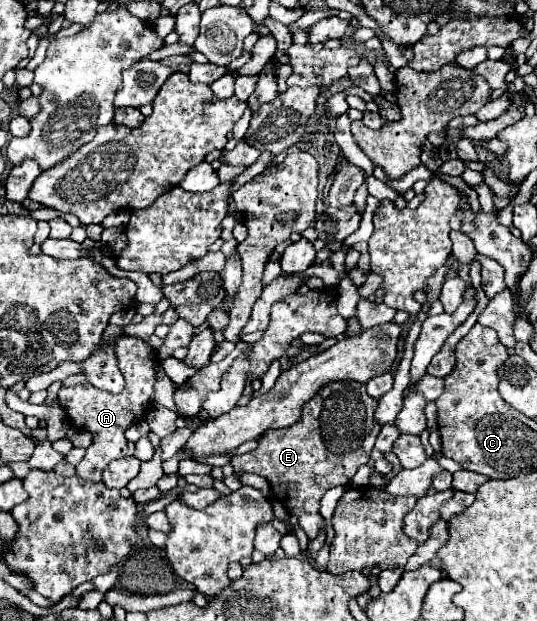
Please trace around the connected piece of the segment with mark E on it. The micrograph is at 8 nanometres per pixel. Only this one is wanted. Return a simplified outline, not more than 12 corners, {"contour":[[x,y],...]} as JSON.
{"contour":[[330,383],[296,425],[230,459],[262,475],[308,539],[322,495],[370,461],[376,399]]}

